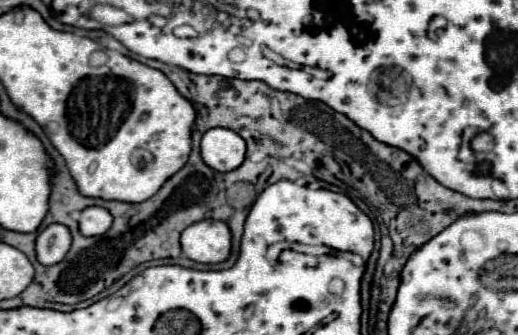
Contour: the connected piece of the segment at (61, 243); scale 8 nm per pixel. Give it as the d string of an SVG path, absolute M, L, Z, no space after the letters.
M64 224L46 226L36 238L38 262L46 264L46 266L58 264L66 256L68 248L70 248L70 242L72 242L70 230Z

